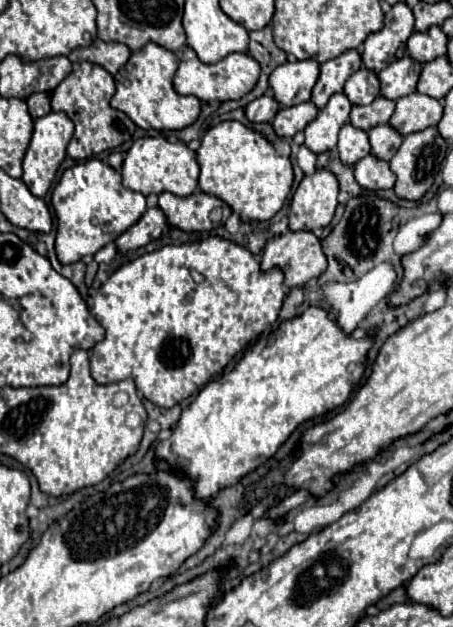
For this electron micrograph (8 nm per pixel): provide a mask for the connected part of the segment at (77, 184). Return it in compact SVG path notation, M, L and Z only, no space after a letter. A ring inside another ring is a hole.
M95 158L83 160L79 164L75 164L73 168L67 168L61 174L61 180L53 188L51 204L53 204L55 216L57 216L55 252L57 252L57 258L61 264L73 264L87 254L95 254L105 244L113 242L119 234L123 234L129 226L133 226L145 212L145 196L141 192L133 192L133 190L125 188L121 182L121 174L117 170L113 170L111 166L103 164L101 160L95 160Z

